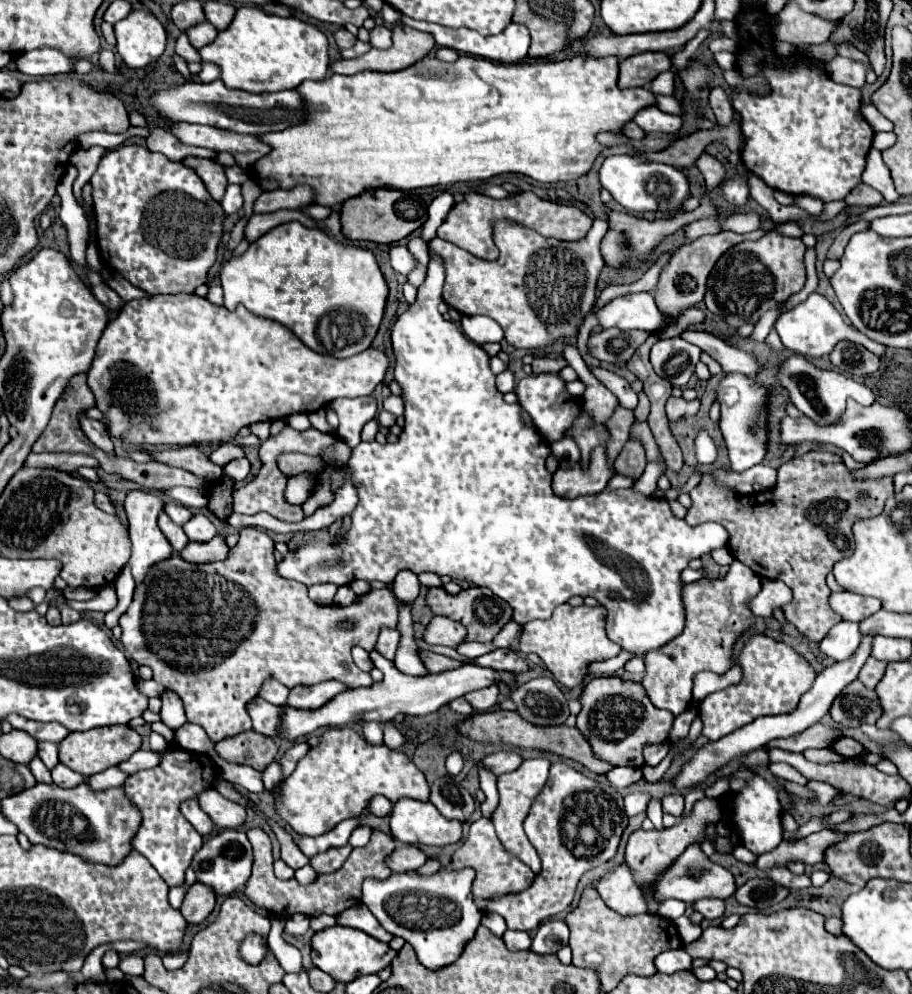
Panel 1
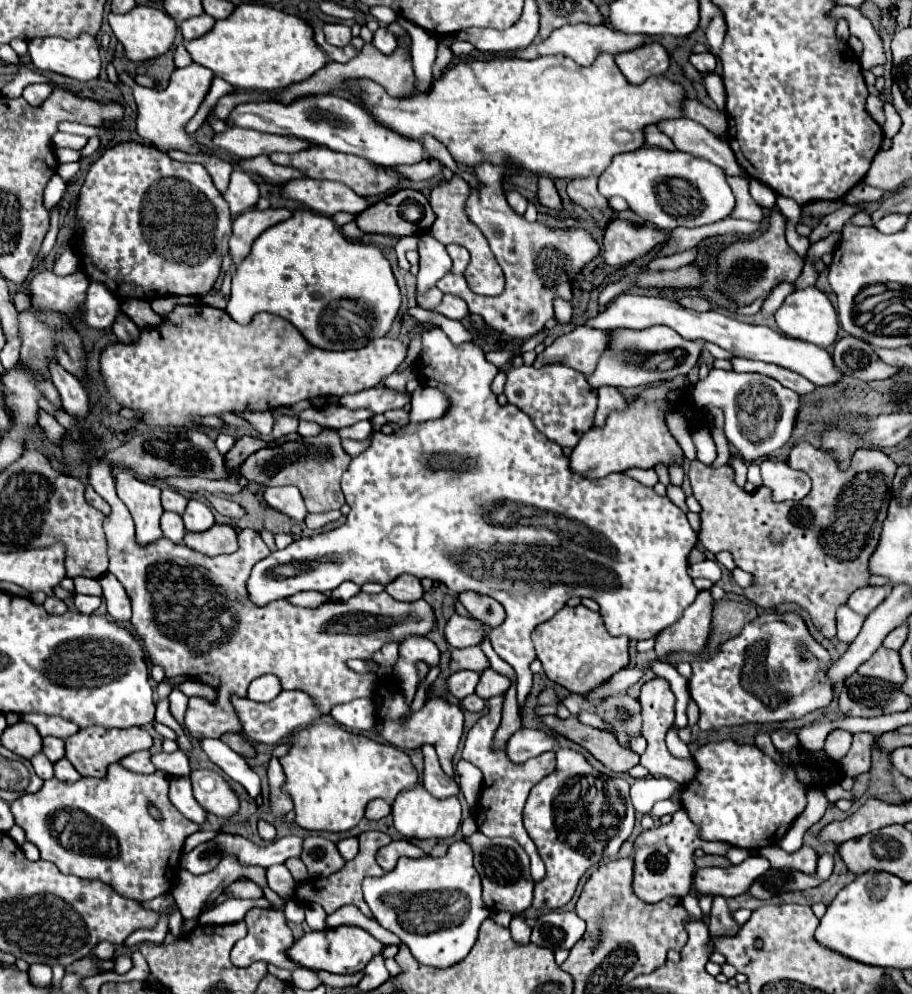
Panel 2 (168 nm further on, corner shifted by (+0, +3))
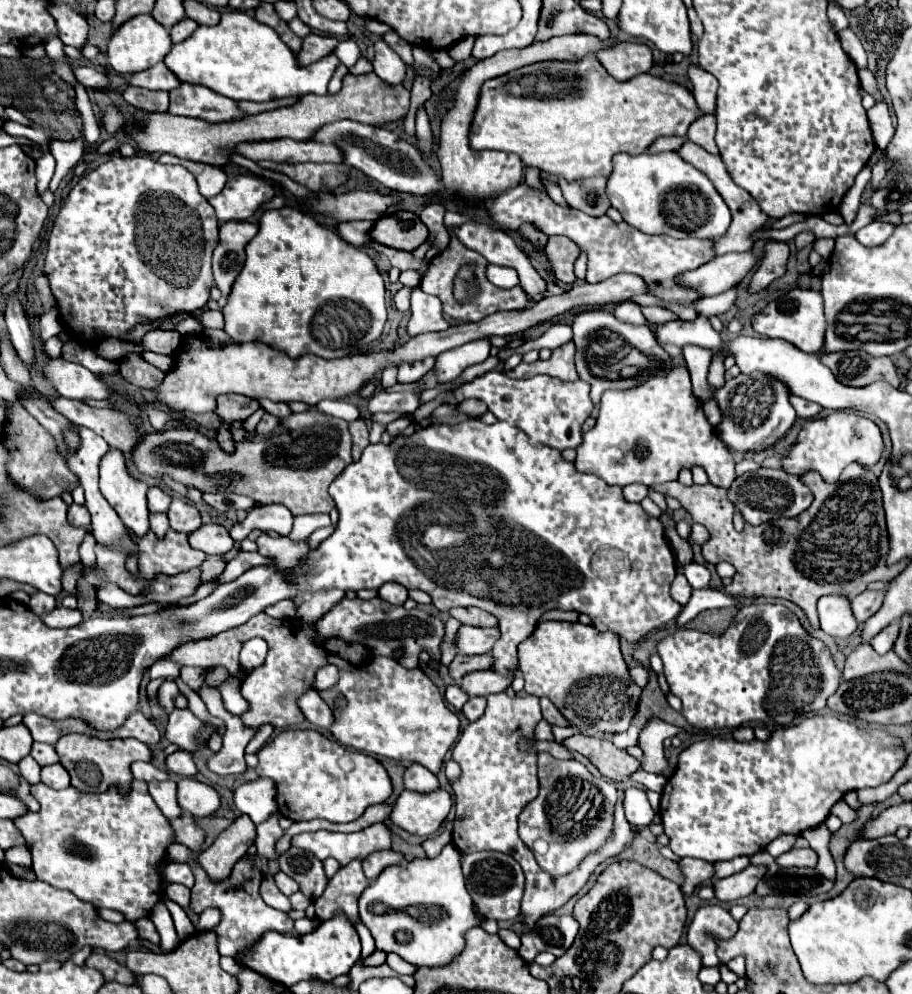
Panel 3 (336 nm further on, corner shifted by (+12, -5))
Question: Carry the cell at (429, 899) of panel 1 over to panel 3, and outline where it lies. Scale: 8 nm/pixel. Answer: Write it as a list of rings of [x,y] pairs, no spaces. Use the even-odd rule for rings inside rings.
[[[450,842],[436,858],[412,860],[406,866],[390,866],[362,892],[358,906],[364,926],[376,940],[376,948],[396,952],[414,966],[442,968],[464,950],[466,930],[480,924],[462,876],[462,852]]]

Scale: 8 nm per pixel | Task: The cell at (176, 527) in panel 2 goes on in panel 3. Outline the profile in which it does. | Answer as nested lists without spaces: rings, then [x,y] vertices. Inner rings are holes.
[[[150,514],[150,530],[158,536],[164,538],[168,532],[168,516],[166,514]]]

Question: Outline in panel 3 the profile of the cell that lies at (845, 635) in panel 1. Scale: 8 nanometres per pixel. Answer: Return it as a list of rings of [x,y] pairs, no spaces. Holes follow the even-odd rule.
[[[822,596],[822,600],[818,600],[818,616],[822,630],[838,640],[852,636],[858,628],[850,602],[840,596]]]

